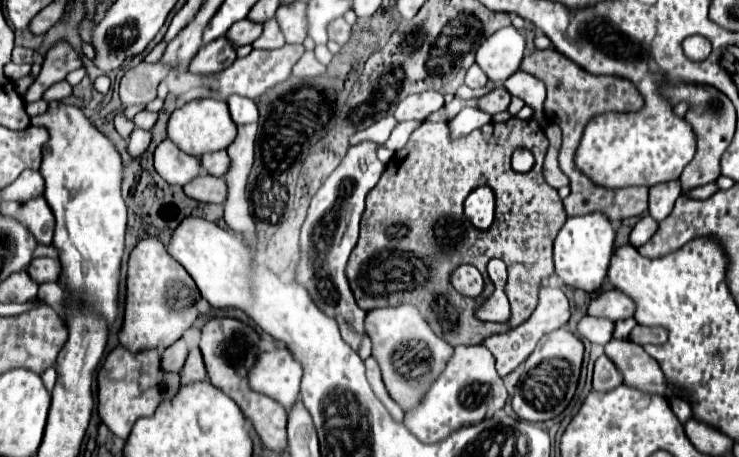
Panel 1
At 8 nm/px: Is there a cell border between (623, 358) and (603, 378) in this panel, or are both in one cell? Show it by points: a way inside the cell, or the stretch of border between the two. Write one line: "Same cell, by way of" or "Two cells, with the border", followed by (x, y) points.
Two cells, with the border (605, 354), (606, 357), (610, 359), (610, 361), (614, 362), (614, 365), (616, 365), (618, 371), (620, 371), (620, 373), (622, 374), (622, 384)

